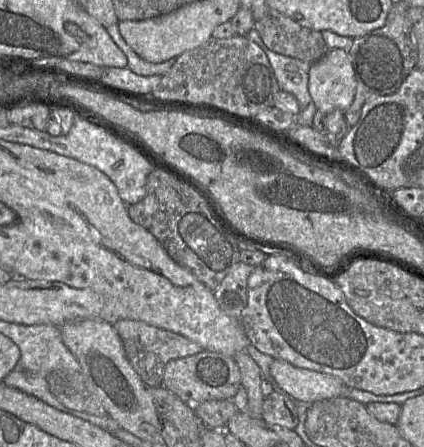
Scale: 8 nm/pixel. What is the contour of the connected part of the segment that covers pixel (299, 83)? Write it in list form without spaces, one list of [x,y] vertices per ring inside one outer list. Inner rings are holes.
[[[255,29],[250,30],[246,36],[265,52],[280,89],[294,95],[300,108],[305,108],[312,101],[308,90],[309,70],[312,63],[268,49]]]

